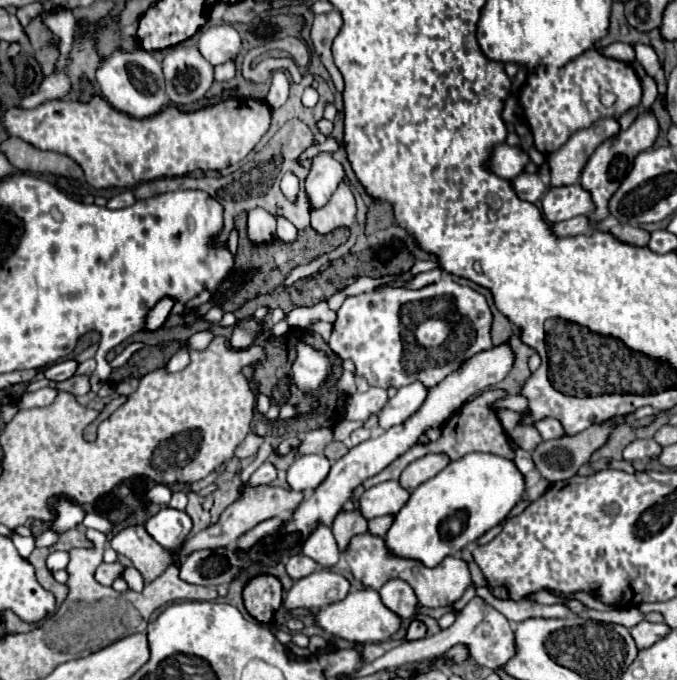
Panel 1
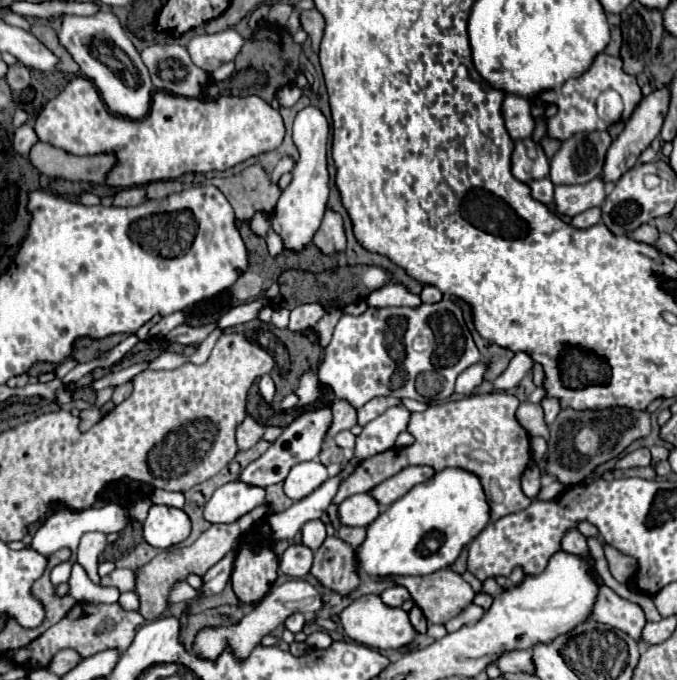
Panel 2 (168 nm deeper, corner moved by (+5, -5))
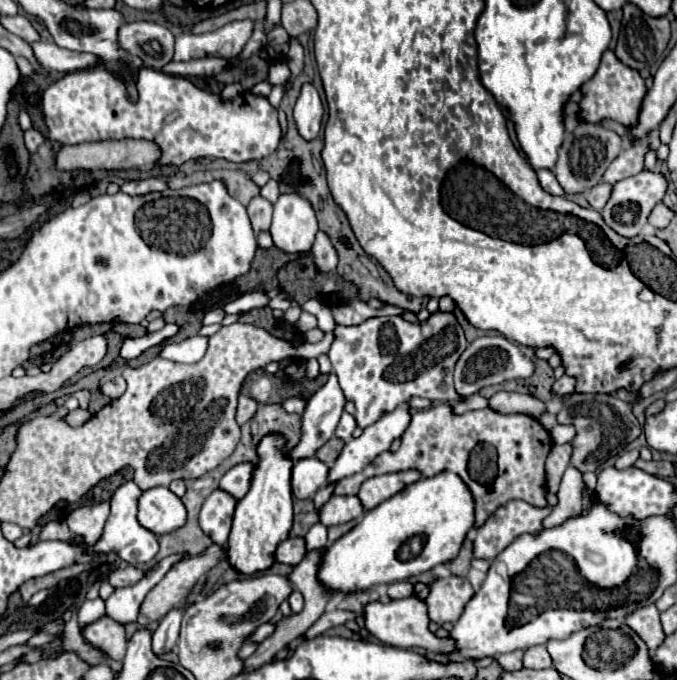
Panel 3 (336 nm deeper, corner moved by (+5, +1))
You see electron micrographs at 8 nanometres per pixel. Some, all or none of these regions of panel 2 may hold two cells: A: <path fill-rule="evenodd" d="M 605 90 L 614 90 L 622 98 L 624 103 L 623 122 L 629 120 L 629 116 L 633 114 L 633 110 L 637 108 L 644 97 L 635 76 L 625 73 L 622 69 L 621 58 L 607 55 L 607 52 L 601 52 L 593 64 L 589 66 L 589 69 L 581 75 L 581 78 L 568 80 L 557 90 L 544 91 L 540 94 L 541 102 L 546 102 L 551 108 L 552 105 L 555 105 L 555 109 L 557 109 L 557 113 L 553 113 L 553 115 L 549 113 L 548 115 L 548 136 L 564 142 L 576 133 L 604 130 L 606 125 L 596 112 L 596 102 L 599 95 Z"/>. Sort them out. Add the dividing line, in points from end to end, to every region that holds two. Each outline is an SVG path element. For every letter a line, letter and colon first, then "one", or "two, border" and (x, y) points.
A: one

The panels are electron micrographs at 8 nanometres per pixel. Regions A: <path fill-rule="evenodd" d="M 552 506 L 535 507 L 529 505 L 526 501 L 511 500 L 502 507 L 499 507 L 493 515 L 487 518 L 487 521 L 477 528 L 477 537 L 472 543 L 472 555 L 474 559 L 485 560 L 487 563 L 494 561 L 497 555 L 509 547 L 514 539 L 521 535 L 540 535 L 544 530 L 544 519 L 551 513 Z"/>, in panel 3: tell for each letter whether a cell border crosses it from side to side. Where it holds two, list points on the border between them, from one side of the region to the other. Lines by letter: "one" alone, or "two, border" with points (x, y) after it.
A: one

